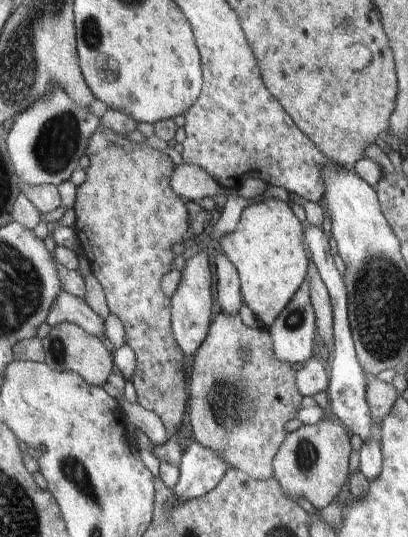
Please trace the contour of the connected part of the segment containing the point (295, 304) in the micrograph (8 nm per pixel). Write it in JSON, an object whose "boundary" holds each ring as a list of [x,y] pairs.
{"boundary":[[[305,278],[291,296],[285,308],[279,312],[275,320],[265,328],[271,337],[272,351],[278,361],[285,363],[309,360],[314,355],[319,355],[313,345],[315,338],[314,312],[310,303],[308,280]]]}

